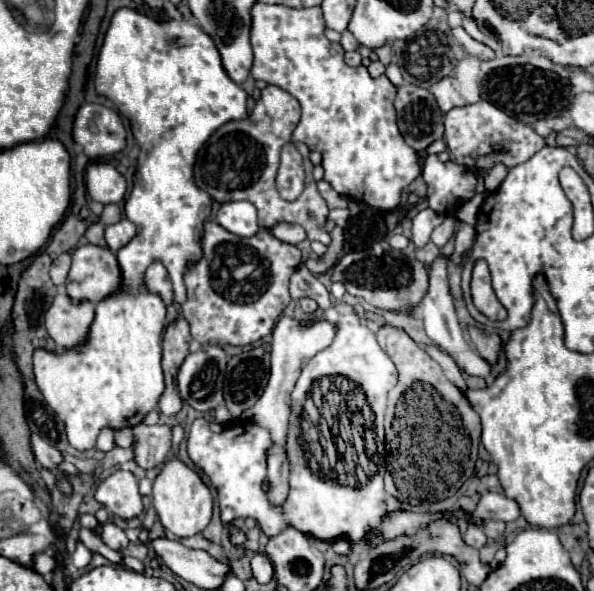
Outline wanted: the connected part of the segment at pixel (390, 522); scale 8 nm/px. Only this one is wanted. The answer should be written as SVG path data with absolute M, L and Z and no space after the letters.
M393 512L391 516L387 516L379 528L381 536L391 540L399 534L413 534L417 532L419 528L423 528L429 520L437 518L439 514L413 514L413 512Z

